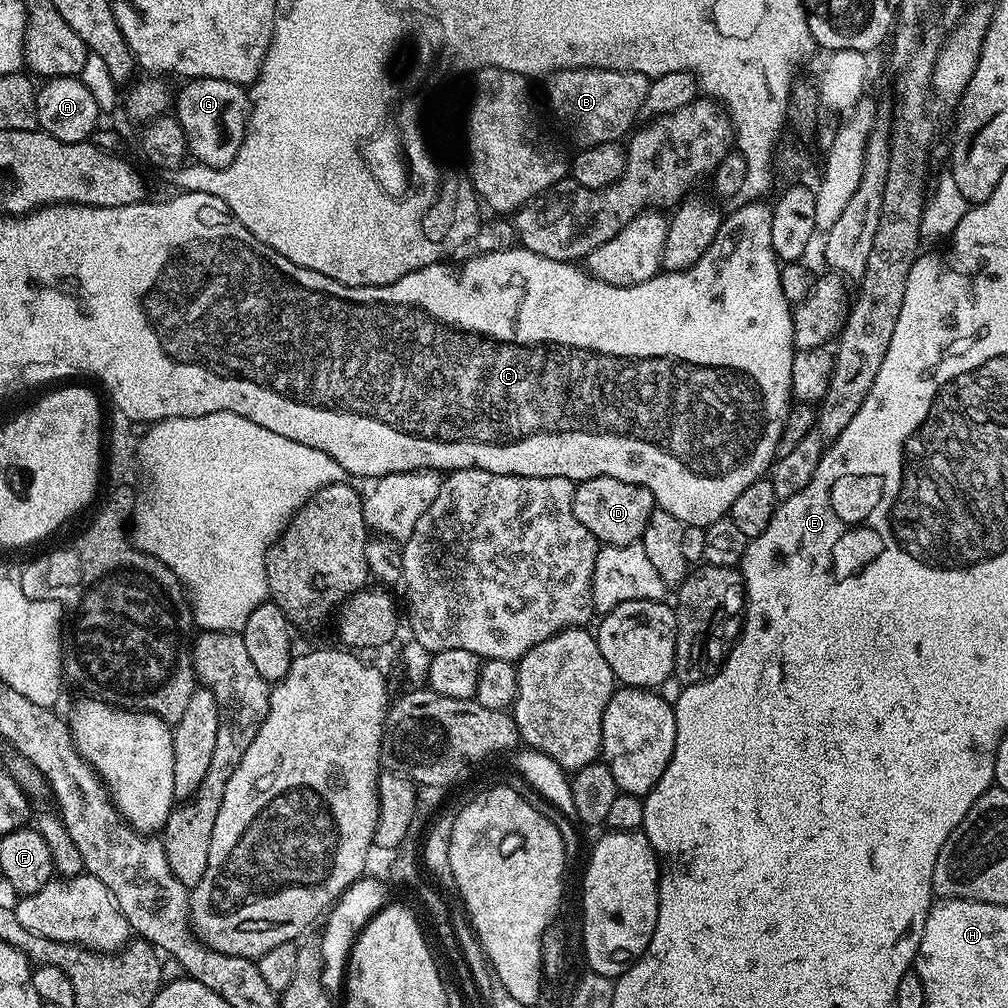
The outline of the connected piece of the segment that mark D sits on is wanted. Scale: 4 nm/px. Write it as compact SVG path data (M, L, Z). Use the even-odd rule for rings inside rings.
M599 476L582 480L574 490L574 518L594 534L601 545L626 546L637 543L643 537L650 514L656 511L656 500L650 490L641 484L622 482L622 478Z

